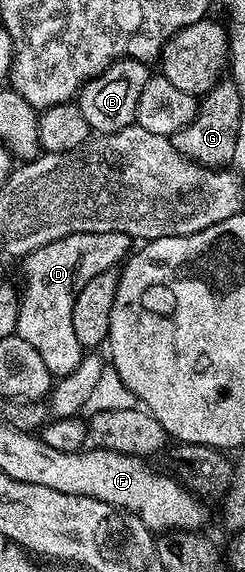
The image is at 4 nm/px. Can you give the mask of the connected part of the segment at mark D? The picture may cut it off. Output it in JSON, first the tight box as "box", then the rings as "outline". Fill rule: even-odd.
{"box":[16,232,131,376],"outline":[[[87,232],[86,234],[72,234],[63,240],[55,240],[38,250],[32,250],[30,254],[20,259],[19,266],[25,273],[25,290],[20,291],[21,307],[19,308],[19,324],[16,337],[27,340],[39,356],[43,356],[43,362],[54,376],[64,376],[75,372],[79,368],[83,357],[83,347],[79,339],[75,337],[75,328],[71,325],[71,312],[79,292],[99,272],[114,269],[130,253],[131,240],[126,234],[119,232]]]}

